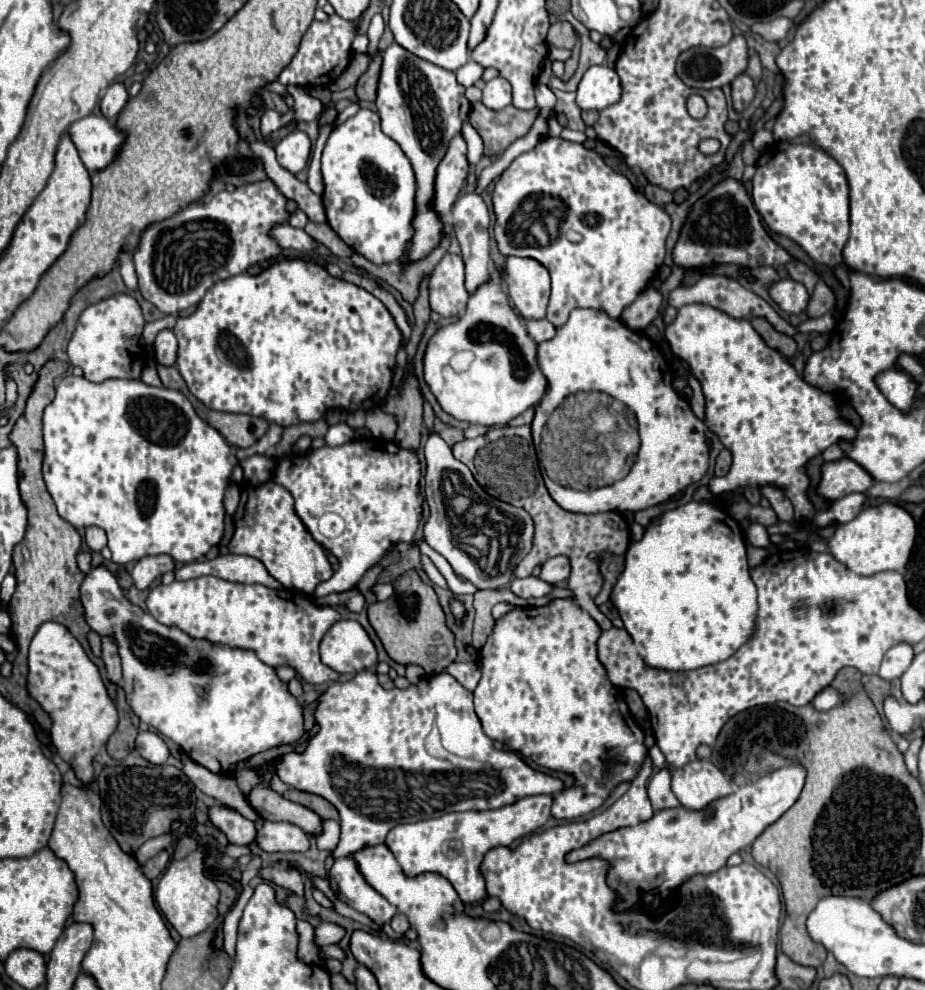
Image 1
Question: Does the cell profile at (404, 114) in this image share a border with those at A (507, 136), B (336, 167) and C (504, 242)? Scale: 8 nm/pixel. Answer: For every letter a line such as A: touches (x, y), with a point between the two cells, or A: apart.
A: touches (469, 110)
B: touches (414, 174)
C: apart

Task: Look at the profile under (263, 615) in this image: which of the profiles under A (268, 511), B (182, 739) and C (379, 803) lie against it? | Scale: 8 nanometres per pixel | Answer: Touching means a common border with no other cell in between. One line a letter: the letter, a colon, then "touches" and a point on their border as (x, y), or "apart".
A: touches (298, 591)
B: touches (209, 640)
C: touches (332, 682)

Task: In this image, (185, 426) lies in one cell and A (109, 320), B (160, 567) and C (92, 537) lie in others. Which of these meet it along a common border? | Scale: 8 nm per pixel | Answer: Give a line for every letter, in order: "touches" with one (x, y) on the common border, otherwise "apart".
A: touches (109, 379)
B: touches (158, 555)
C: touches (103, 531)

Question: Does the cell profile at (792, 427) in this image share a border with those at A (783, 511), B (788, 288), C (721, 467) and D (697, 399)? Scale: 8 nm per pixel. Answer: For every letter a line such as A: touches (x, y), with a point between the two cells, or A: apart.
A: touches (784, 496)
B: apart
C: touches (731, 462)
D: touches (701, 391)

